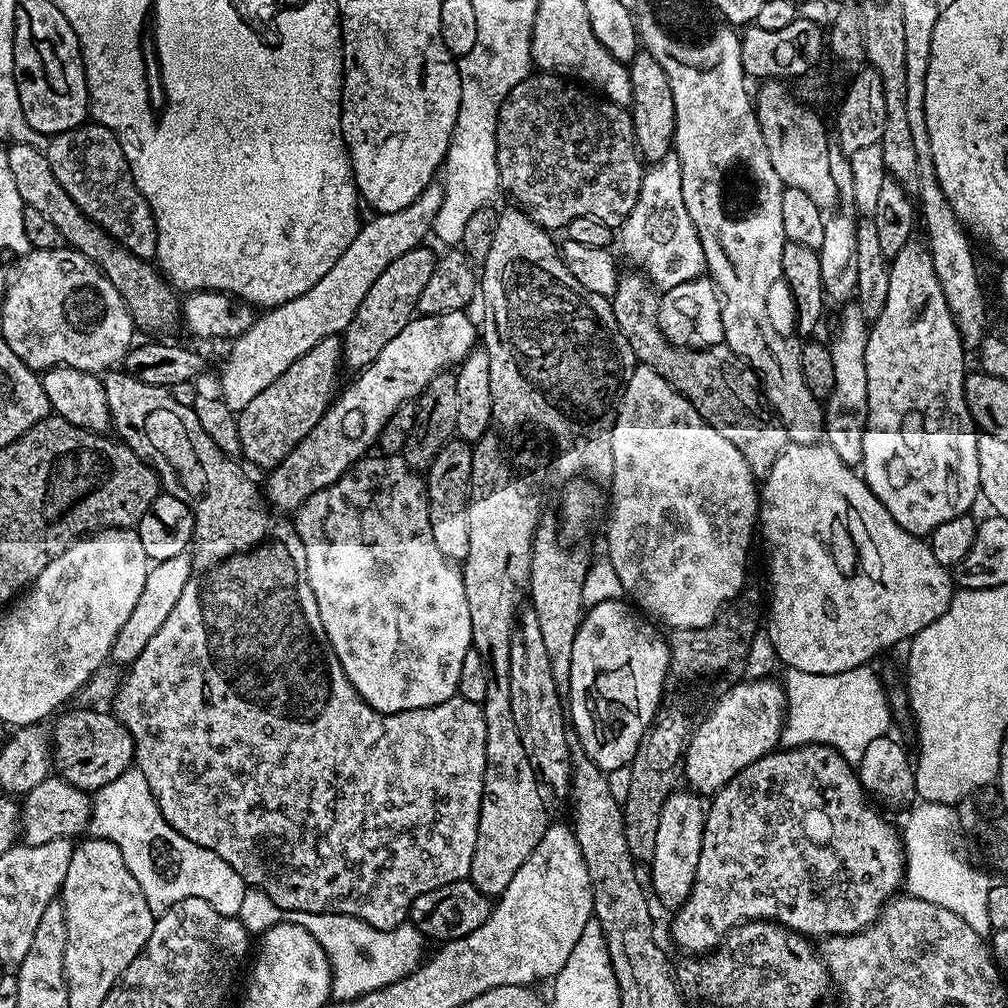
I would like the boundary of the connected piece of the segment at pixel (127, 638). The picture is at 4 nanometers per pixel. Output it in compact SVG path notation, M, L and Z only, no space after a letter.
M187 551L178 554L174 558L166 558L153 563L146 574L146 586L142 586L142 594L138 598L138 603L134 605L134 610L130 613L130 618L126 618L126 626L118 630L118 638L114 638L112 647L111 663L131 666L146 650L146 642L158 634L158 626L166 622L166 617L170 615L170 610L174 610L174 602L182 595L182 590L186 587L186 582L192 573L192 557Z

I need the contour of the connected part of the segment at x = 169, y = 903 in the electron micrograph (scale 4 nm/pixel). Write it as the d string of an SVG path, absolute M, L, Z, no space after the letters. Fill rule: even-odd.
M133 766L114 782L102 786L92 796L92 817L88 832L97 840L109 840L122 850L130 874L134 874L153 914L168 911L186 898L202 898L223 916L239 917L246 891L244 879L218 854L190 842L162 818L158 802L140 773Z

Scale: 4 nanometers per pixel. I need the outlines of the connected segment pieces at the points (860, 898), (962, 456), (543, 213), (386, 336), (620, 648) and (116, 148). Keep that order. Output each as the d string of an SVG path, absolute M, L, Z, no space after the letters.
M806 744L796 747L781 747L779 750L767 752L758 762L750 762L726 786L722 786L711 797L704 817L704 833L702 834L702 850L698 858L698 870L694 878L694 886L686 898L686 902L675 909L672 920L672 936L676 944L688 954L707 954L720 947L724 937L738 924L746 920L766 920L784 925L804 938L827 938L829 936L849 936L852 932L861 932L867 924L876 921L876 915L883 910L884 905L901 891L904 878L904 845L901 833L894 823L887 824L874 809L868 805L866 795L857 769L844 760L830 745Z
M910 242L898 250L898 254L891 257L889 272L889 289L887 291L884 312L874 321L874 326L869 327L868 341L866 342L866 380L868 382L868 425L862 438L862 478L868 483L872 493L890 510L890 518L902 526L910 534L921 538L927 537L935 528L942 526L942 522L950 522L950 518L971 513L972 503L977 502L981 495L979 486L979 462L978 442L976 441L978 429L972 421L966 406L966 394L964 393L964 357L966 351L963 340L960 337L958 326L951 310L947 308L946 297L935 277L934 266L932 265L931 254L928 252L927 243Z
M530 74L502 102L500 113L496 119L496 157L498 158L498 178L500 179L500 192L508 195L513 205L525 212L532 221L549 230L567 229L574 218L594 218L614 230L626 222L628 215L634 210L634 202L638 202L638 194L642 190L644 173L646 171L645 161L641 160L640 152L636 149L634 138L634 126L632 125L632 114L627 107L614 104L607 98L601 98L591 91L569 82L555 74Z
M428 246L411 248L406 250L382 274L378 274L378 279L374 281L374 286L366 290L366 298L362 298L362 303L358 310L354 310L354 318L350 318L350 326L346 326L342 333L342 364L345 369L353 368L359 370L372 364L378 354L382 354L382 349L396 337L402 334L402 326L406 326L416 312L416 303L422 294L422 289L426 282L430 282L430 274L434 274L437 253L432 253Z
M600 600L592 609L589 607L583 613L580 621L580 629L574 638L574 658L570 662L570 690L566 693L566 712L570 717L570 728L574 733L575 739L576 736L580 739L577 740L578 747L606 774L632 763L632 759L642 742L642 738L648 733L648 727L651 726L652 719L656 717L656 711L660 705L660 695L664 689L666 670L668 669L668 642L663 635L660 637L659 630L661 631L661 629L651 619L641 615L631 603L628 604L623 604L620 600Z
M82 122L74 130L59 132L57 136L51 137L47 144L46 155L50 162L50 170L54 170L54 178L58 178L58 186L66 190L74 206L78 206L78 210L82 210L82 214L86 214L88 220L98 224L103 232L114 237L130 254L151 261L156 254L156 219L146 198L134 182L132 171L126 162L126 154L122 154L122 146L116 135L101 124Z

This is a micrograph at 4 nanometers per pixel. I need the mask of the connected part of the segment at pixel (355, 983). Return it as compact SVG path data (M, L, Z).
M297 912L294 920L314 936L328 956L332 968L331 999L333 1001L353 1000L362 994L377 992L380 988L403 980L405 976L415 972L422 963L420 955L424 952L426 940L411 922L399 924L398 927L390 930L378 930L366 922L355 920L353 916L339 916L333 912Z

